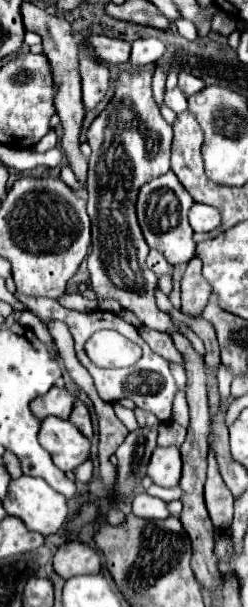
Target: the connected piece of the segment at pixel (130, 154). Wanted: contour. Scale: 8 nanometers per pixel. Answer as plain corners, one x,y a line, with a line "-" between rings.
155,64
143,70
121,70
115,80
113,98
87,130
87,142
93,150
87,178
87,214
93,232
89,274
97,298
115,298
123,308
135,312
143,326
175,334
181,332
179,326
155,304
153,290
157,286
157,276
145,264
149,246
135,218
139,188
169,170
169,148
173,138
173,130
159,114
159,106
151,94
153,66

